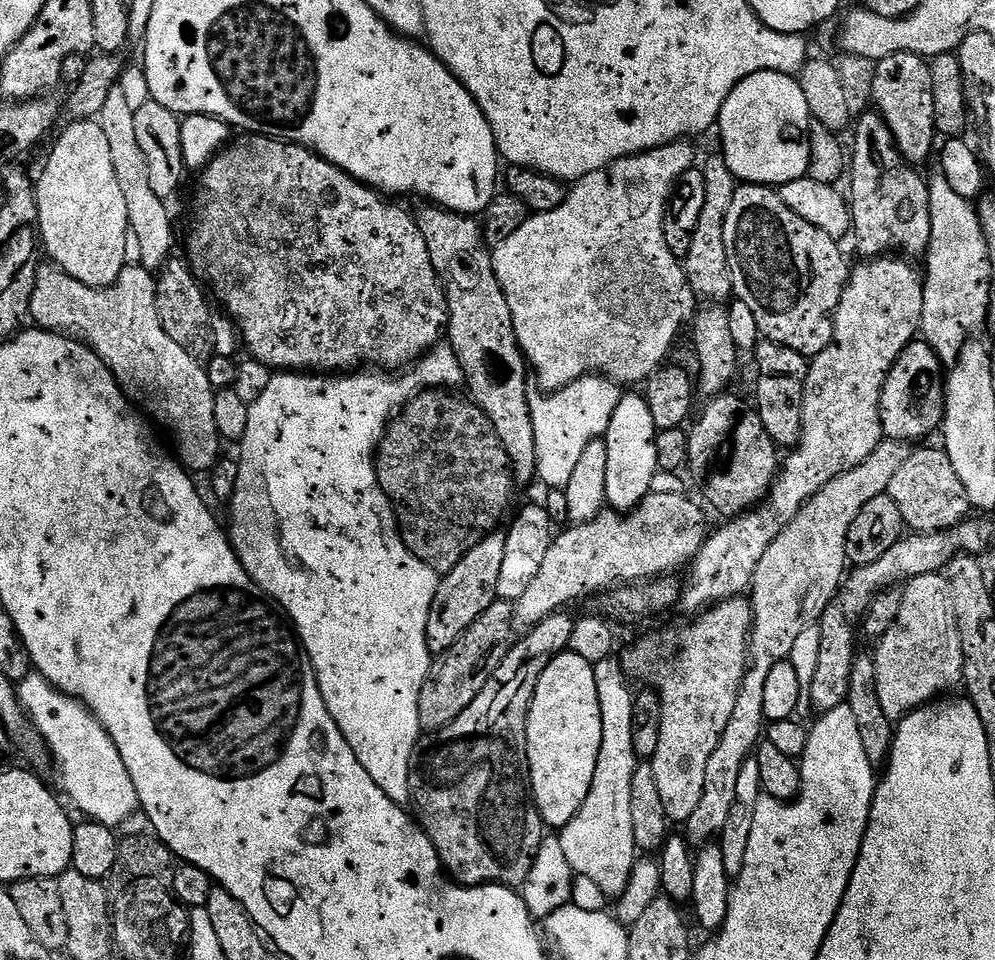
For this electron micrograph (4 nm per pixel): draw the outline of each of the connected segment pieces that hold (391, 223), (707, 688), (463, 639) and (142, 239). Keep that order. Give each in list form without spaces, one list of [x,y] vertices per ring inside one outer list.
[[[255,134],[240,139],[244,140],[233,139],[225,144],[199,173],[200,181],[192,196],[186,263],[195,272],[196,279],[206,285],[214,300],[216,295],[217,302],[229,312],[225,313],[234,321],[239,339],[243,347],[244,344],[248,347],[247,355],[251,359],[273,370],[305,374],[348,374],[365,366],[375,366],[380,370],[404,370],[445,339],[448,331],[448,299],[444,284],[434,270],[434,262],[430,262],[426,238],[422,238],[422,230],[416,225],[416,217],[411,211],[399,208],[396,205],[399,203],[385,198],[376,189],[369,188],[301,144]]]
[[[736,596],[733,600],[723,600],[721,604],[714,604],[711,608],[705,608],[695,618],[689,619],[685,628],[680,628],[677,632],[672,632],[668,640],[655,640],[654,637],[648,636],[645,640],[637,642],[633,648],[628,648],[622,657],[622,668],[633,681],[649,680],[651,687],[660,694],[660,709],[662,710],[662,739],[658,741],[658,750],[650,761],[654,770],[654,783],[658,785],[658,791],[662,798],[662,806],[666,809],[669,821],[686,822],[690,814],[698,807],[698,801],[702,799],[702,789],[706,786],[706,765],[710,762],[710,754],[718,750],[718,742],[722,742],[722,734],[726,730],[726,722],[730,722],[730,714],[734,714],[734,705],[738,702],[738,690],[742,686],[744,677],[744,667],[748,665],[748,638],[752,635],[752,606],[744,596]]]
[[[497,602],[488,607],[480,617],[450,646],[450,650],[439,653],[433,659],[432,669],[428,672],[428,681],[422,686],[422,694],[418,694],[418,718],[421,729],[425,733],[441,732],[486,686],[486,682],[498,670],[498,666],[512,649],[514,635],[514,608],[511,603]]]
[[[117,86],[110,90],[106,97],[106,103],[102,105],[98,117],[98,123],[102,126],[102,134],[106,134],[106,143],[110,145],[110,159],[114,161],[114,174],[118,178],[118,187],[122,189],[122,195],[126,202],[126,214],[128,215],[128,227],[134,229],[142,253],[140,264],[149,270],[159,270],[168,263],[172,252],[172,216],[168,213],[169,205],[154,189],[150,187],[150,170],[146,166],[146,157],[142,155],[142,146],[138,146],[138,138],[134,130],[134,110],[130,110],[127,99],[122,90]]]

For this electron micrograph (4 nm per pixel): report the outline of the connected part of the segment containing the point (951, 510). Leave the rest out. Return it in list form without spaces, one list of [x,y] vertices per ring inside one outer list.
[[[917,447],[906,458],[906,463],[894,474],[887,493],[894,498],[898,510],[904,519],[905,529],[917,532],[945,532],[963,524],[970,516],[968,495],[964,493],[962,478],[958,478],[954,466],[950,466],[950,458],[944,453],[943,447]]]

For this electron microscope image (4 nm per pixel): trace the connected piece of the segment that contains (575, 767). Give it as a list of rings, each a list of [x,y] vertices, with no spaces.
[[[565,650],[554,657],[546,670],[542,670],[542,678],[528,711],[528,779],[532,785],[536,809],[549,829],[565,828],[574,814],[582,810],[582,802],[586,802],[586,794],[590,794],[590,786],[594,782],[598,750],[602,750],[602,710],[598,706],[598,682],[594,682],[594,665],[578,654]]]

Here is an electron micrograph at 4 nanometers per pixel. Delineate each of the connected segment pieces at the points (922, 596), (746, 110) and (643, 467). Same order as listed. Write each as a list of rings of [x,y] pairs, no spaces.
[[[941,573],[922,574],[903,585],[902,610],[890,630],[875,645],[876,681],[878,682],[878,702],[886,710],[886,718],[899,722],[909,716],[915,708],[931,704],[943,697],[951,688],[959,689],[964,683],[964,659],[962,658],[962,638],[958,638],[958,618],[954,612],[954,594],[950,592],[950,582]]]
[[[759,72],[750,74],[734,90],[730,90],[730,98],[720,111],[718,133],[726,166],[734,173],[737,181],[746,184],[762,184],[779,186],[786,182],[794,182],[808,174],[810,166],[810,126],[813,119],[810,106],[806,106],[806,94],[802,94],[802,86],[795,75],[786,72]]]
[[[636,390],[625,391],[602,438],[606,446],[606,504],[611,511],[630,512],[653,491],[652,483],[658,477],[657,431],[647,398]]]

